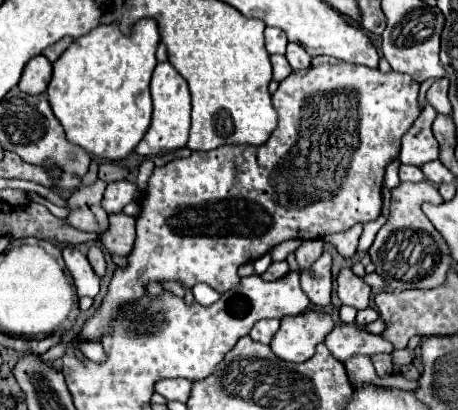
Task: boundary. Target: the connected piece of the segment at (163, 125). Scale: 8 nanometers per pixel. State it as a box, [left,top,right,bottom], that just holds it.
[136,62,190,156]

